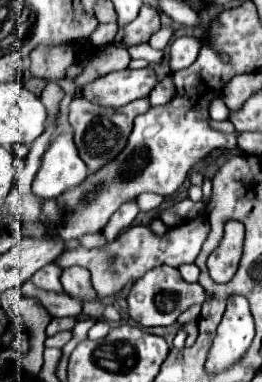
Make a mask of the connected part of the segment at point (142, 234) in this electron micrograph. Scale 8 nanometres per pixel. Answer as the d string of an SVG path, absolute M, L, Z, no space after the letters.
M200 215L196 219L186 221L182 227L172 227L164 237L156 237L148 227L130 227L124 233L118 235L116 241L108 243L104 249L66 249L60 253L54 263L68 267L68 265L80 265L86 267L92 273L92 285L98 291L100 299L116 295L126 283L136 281L142 277L146 271L158 267L158 265L170 265L170 267L180 267L184 263L194 263L198 257L202 243L206 241L210 231L210 223L206 221L206 215Z

